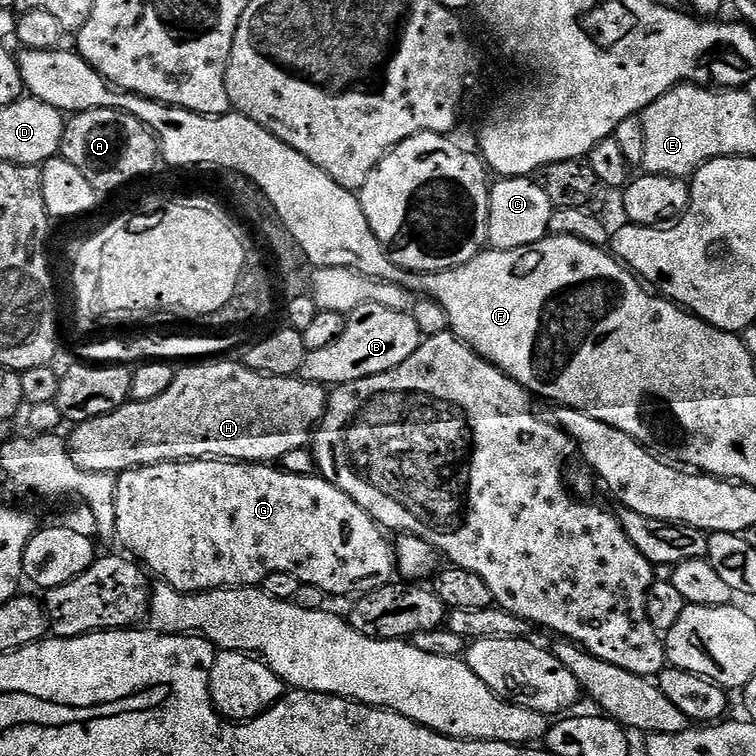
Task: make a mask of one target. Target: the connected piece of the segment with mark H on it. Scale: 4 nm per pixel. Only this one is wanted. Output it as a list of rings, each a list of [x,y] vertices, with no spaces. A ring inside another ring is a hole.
[[[220,360],[217,364],[208,363],[212,362],[192,362],[187,366],[181,367],[176,373],[170,390],[166,390],[166,394],[158,394],[158,398],[150,398],[150,402],[129,402],[120,408],[116,408],[110,414],[99,416],[98,418],[90,418],[86,422],[75,425],[71,429],[70,447],[72,458],[77,463],[77,466],[86,471],[119,474],[129,472],[132,468],[141,468],[142,466],[150,466],[151,464],[165,464],[171,460],[215,458],[218,460],[235,460],[237,462],[263,464],[265,462],[278,462],[286,454],[290,454],[290,450],[309,447],[312,433],[316,431],[320,420],[324,417],[324,411],[328,405],[330,392],[325,385],[310,384],[307,380],[297,378],[296,376],[264,376],[260,372],[255,372],[244,367],[243,363],[240,362],[231,364],[228,360]]]

